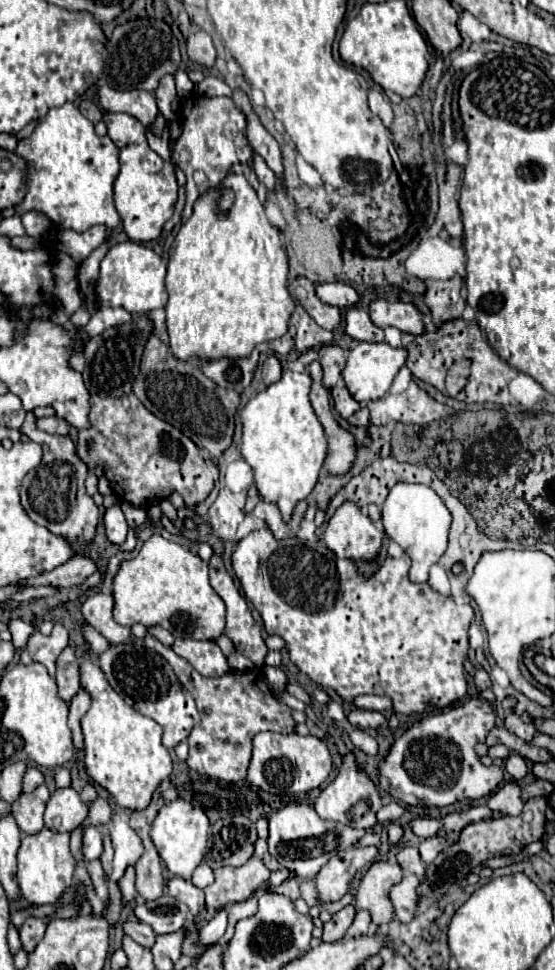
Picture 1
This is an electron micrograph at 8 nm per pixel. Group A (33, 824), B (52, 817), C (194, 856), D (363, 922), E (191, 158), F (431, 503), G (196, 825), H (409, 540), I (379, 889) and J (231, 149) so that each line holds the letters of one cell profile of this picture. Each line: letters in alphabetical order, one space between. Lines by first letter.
A
B
C G
D
E J
F H
I

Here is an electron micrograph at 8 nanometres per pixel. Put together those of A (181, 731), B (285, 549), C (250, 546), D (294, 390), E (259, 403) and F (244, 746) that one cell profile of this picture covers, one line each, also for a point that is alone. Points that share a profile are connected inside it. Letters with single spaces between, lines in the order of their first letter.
A
B C
D E
F

